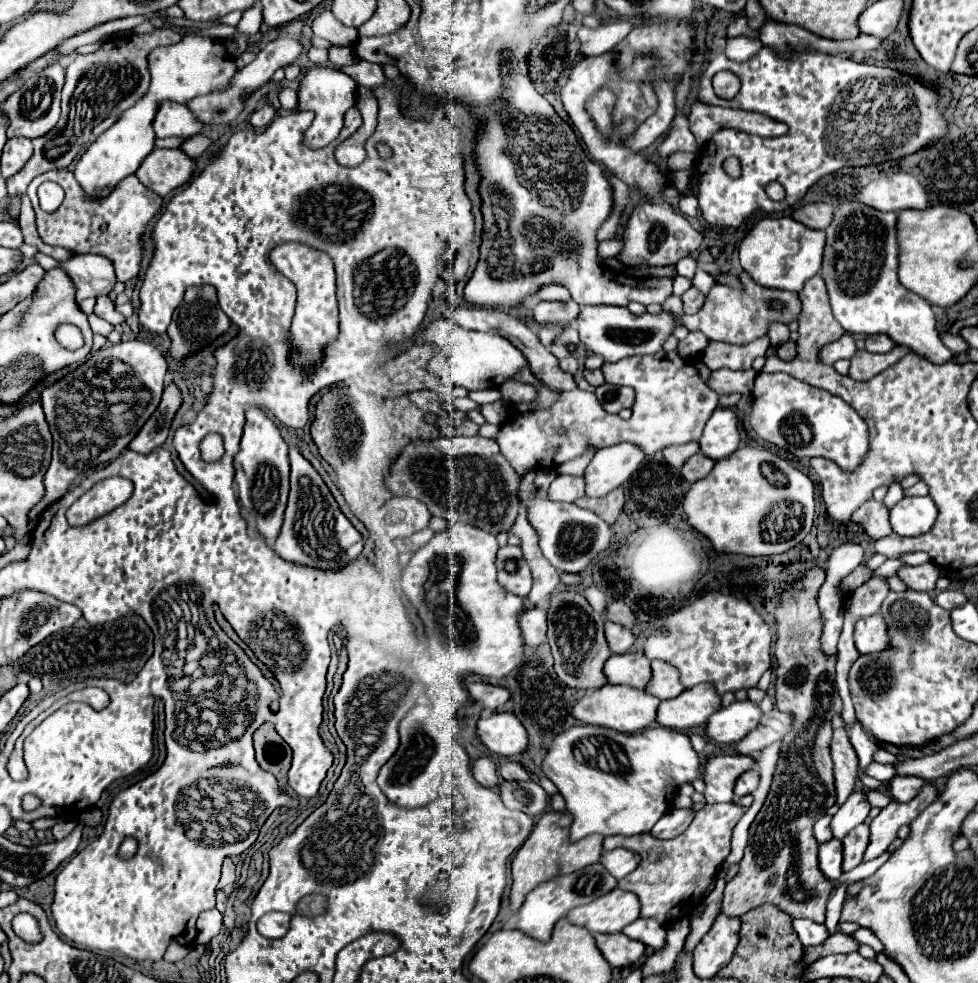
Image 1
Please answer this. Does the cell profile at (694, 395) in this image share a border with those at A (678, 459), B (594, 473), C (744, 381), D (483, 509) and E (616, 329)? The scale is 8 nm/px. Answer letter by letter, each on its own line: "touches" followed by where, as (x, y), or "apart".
A: touches (680, 444)
B: touches (625, 441)
C: touches (712, 388)
D: touches (503, 454)
E: touches (633, 356)

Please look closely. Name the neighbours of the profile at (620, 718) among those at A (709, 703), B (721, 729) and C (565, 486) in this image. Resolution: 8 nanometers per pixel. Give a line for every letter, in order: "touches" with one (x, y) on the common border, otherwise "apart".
A: touches (656, 712)
B: apart
C: apart

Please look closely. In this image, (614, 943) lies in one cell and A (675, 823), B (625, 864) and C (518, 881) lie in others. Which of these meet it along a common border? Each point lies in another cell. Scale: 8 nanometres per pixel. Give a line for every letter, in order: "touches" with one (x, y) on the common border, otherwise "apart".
A: apart
B: apart
C: apart

